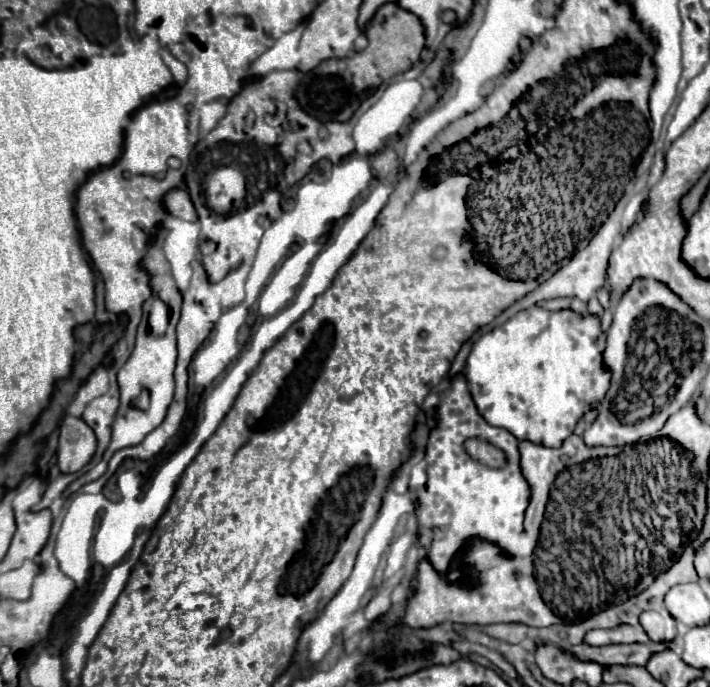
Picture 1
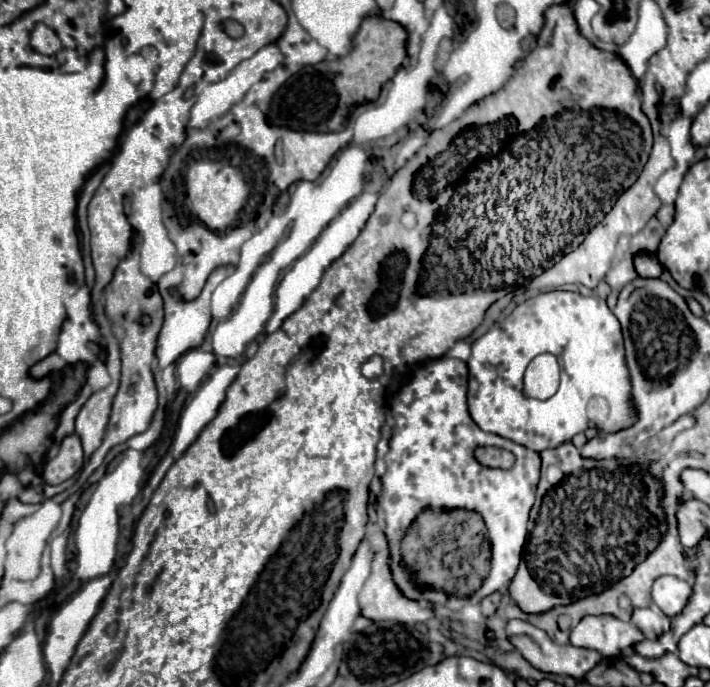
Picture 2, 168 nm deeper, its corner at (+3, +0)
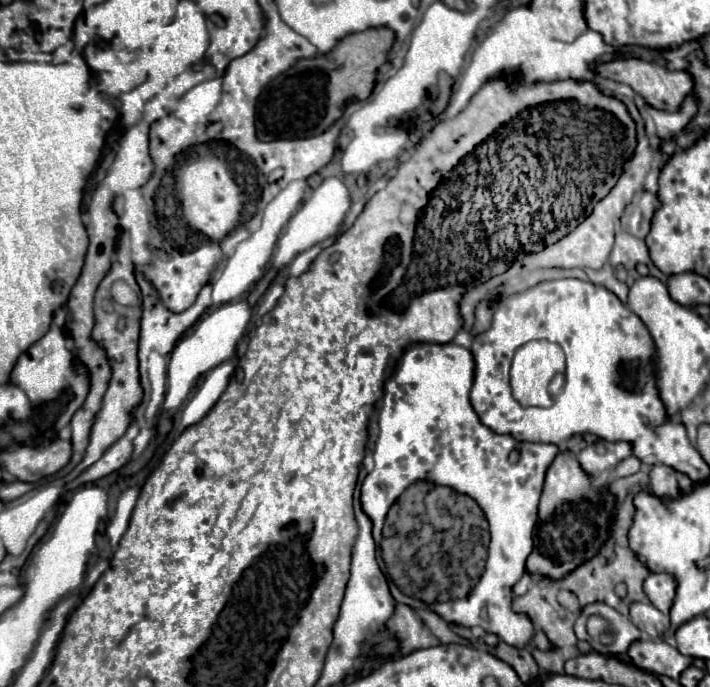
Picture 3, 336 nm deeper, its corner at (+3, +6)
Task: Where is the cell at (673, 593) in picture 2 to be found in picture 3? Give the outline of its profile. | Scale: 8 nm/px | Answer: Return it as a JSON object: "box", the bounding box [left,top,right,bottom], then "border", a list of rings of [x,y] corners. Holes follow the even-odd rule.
{"box":[643,572,677,612],"border":[[[667,572],[651,574],[647,576],[643,590],[649,596],[653,606],[657,606],[661,612],[669,612],[675,600],[675,592],[677,592],[677,580]]]}

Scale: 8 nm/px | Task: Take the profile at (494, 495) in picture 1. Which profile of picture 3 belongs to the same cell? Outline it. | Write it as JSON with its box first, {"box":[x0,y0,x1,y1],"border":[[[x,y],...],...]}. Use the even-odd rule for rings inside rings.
{"box":[361,342,559,648],"border":[[[449,342],[449,344],[413,344],[405,350],[401,356],[393,376],[385,382],[385,396],[383,396],[383,408],[379,412],[379,438],[375,444],[373,460],[375,468],[367,474],[361,486],[361,504],[367,516],[373,520],[373,538],[381,540],[381,530],[385,524],[385,516],[389,508],[395,504],[395,500],[415,482],[425,480],[439,486],[449,486],[457,490],[459,494],[471,496],[485,512],[491,532],[491,544],[489,544],[489,558],[485,572],[473,592],[467,598],[461,600],[449,600],[443,604],[433,604],[431,610],[437,612],[443,620],[463,624],[469,628],[481,626],[487,632],[497,634],[503,642],[523,648],[529,646],[533,640],[533,622],[527,614],[513,612],[509,606],[509,596],[513,584],[523,576],[525,572],[525,558],[531,554],[533,548],[533,530],[537,524],[537,504],[545,480],[545,470],[555,458],[555,452],[559,452],[553,444],[533,444],[533,442],[521,442],[513,436],[501,436],[489,430],[485,424],[481,424],[479,416],[475,414],[471,402],[469,402],[469,390],[473,384],[473,356],[469,350]],[[513,450],[521,452],[521,458],[517,462],[509,462],[509,454]]]}

